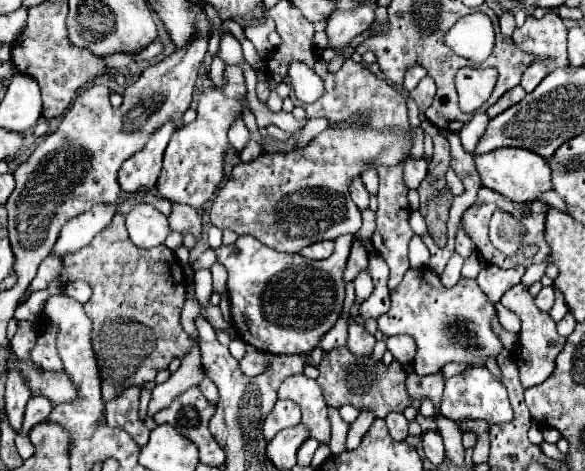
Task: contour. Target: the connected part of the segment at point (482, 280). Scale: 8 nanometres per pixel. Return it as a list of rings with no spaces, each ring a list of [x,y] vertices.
[[[486,265],[478,277],[476,277],[476,283],[478,287],[484,291],[486,299],[496,305],[500,301],[500,297],[514,285],[518,285],[522,281],[522,275],[524,275],[524,267],[518,265],[514,269],[498,269],[496,265]]]

